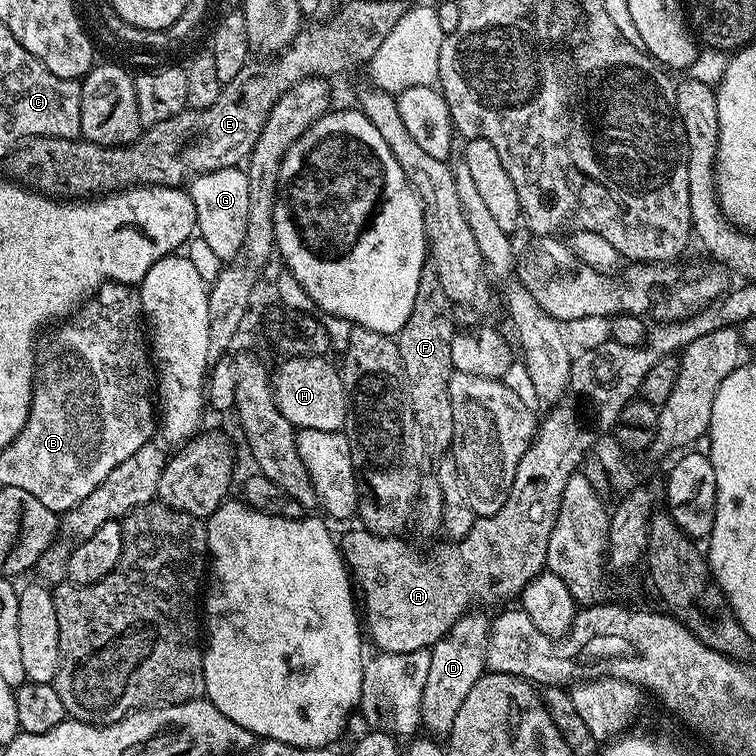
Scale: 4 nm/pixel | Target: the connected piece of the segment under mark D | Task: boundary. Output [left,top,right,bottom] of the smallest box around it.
[421,614,490,738]

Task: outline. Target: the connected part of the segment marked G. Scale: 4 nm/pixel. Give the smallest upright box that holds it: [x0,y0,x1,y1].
[187,167,249,262]

